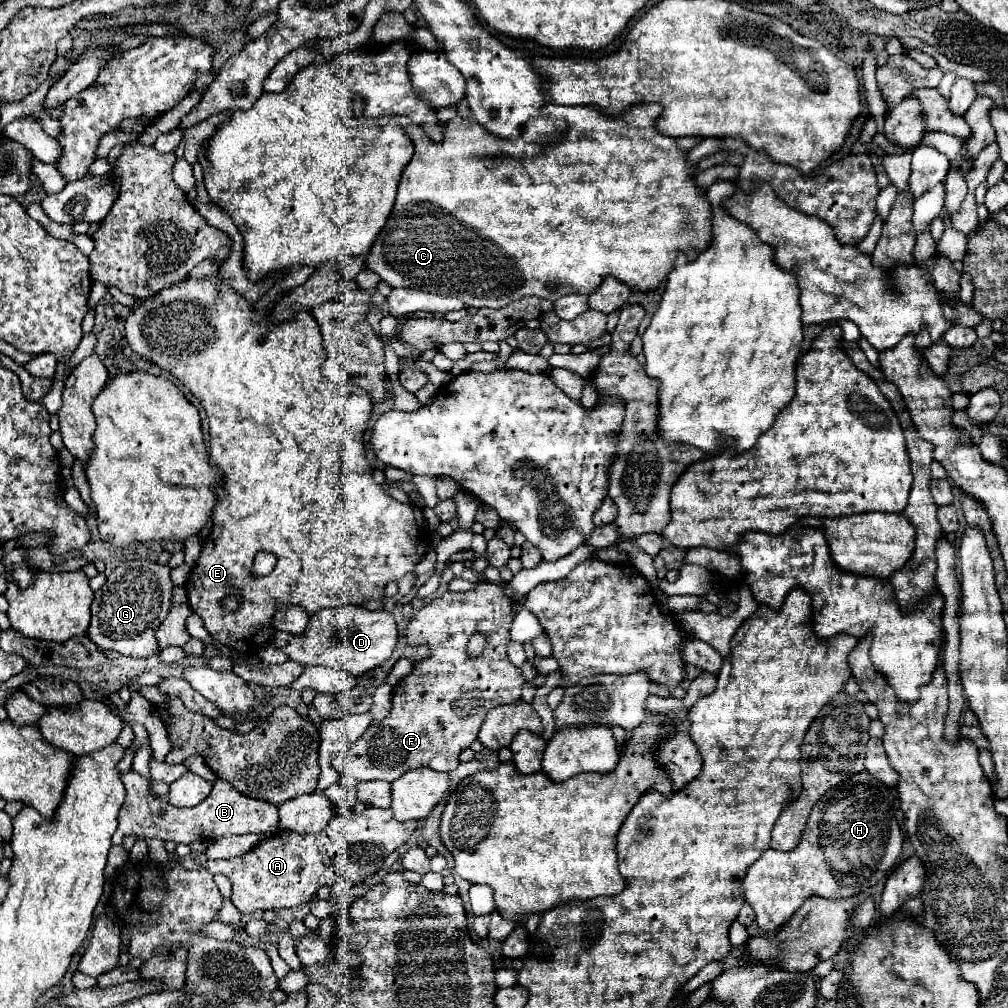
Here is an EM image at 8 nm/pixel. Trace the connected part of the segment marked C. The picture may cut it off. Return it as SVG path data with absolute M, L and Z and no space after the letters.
M637 104L633 110L627 108L625 114L619 116L607 116L595 106L581 106L579 116L573 118L573 124L569 122L569 132L565 132L565 138L539 146L531 144L531 154L527 154L521 160L515 160L501 152L503 140L495 138L491 132L485 132L481 124L477 124L473 118L469 122L463 122L461 116L449 120L443 124L443 140L433 142L425 131L416 125L406 128L406 132L414 143L415 154L407 168L403 170L397 200L393 206L393 212L385 224L385 228L379 232L371 252L365 258L367 268L377 272L381 280L389 282L393 288L407 286L407 288L423 288L425 292L441 294L441 296L457 296L467 308L503 308L515 300L521 300L523 296L537 296L547 298L551 302L567 296L567 294L591 294L599 288L603 278L615 276L621 282L629 284L635 290L651 290L659 282L663 282L673 268L675 252L683 250L689 258L695 258L699 250L703 250L711 242L711 204L705 198L705 192L699 190L693 182L693 168L687 166L685 158L687 152L675 150L675 140L655 130L655 118L659 116L661 106L657 104Z

